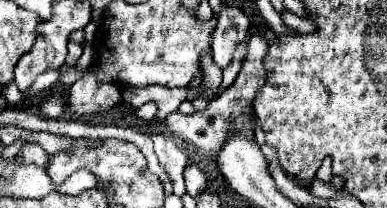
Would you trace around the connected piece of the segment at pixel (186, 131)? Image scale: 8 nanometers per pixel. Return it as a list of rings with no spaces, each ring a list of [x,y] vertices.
[[[254,35],[248,41],[248,59],[242,65],[242,71],[238,73],[236,81],[216,99],[210,101],[210,105],[204,111],[196,111],[192,115],[184,115],[180,111],[170,113],[162,125],[178,139],[184,139],[190,143],[198,153],[206,157],[208,163],[218,165],[218,153],[220,147],[228,141],[228,135],[244,135],[246,139],[254,139],[254,119],[252,119],[252,99],[258,95],[258,89],[264,85],[264,55],[268,53],[268,41],[262,35]]]

